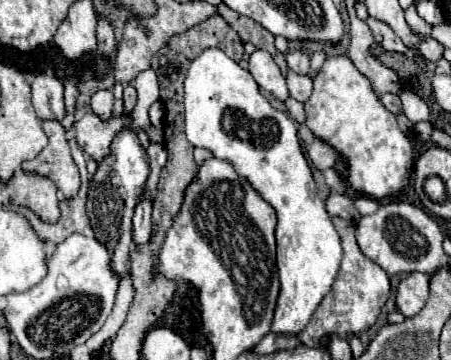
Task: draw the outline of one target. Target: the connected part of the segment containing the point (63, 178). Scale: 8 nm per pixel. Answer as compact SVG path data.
M47 119L43 121L43 131L49 137L49 145L33 159L27 163L21 163L23 171L35 171L45 177L49 177L57 189L67 197L75 197L79 191L79 171L77 165L73 163L69 143L65 137L65 129L57 119Z

